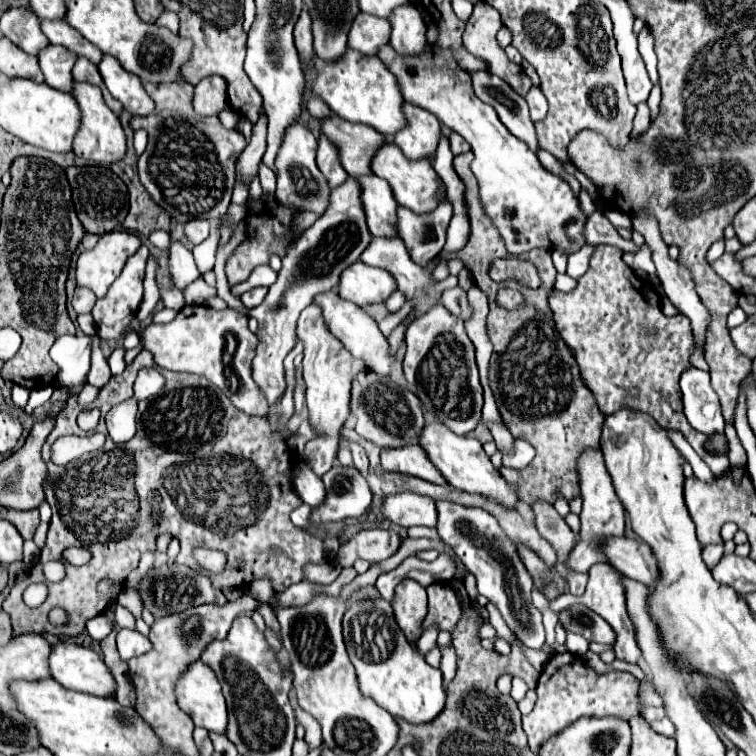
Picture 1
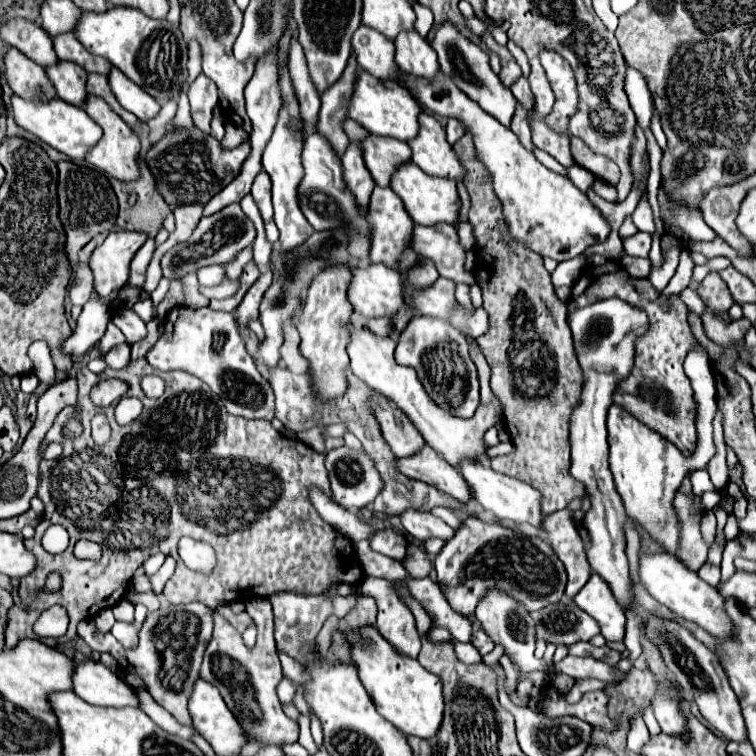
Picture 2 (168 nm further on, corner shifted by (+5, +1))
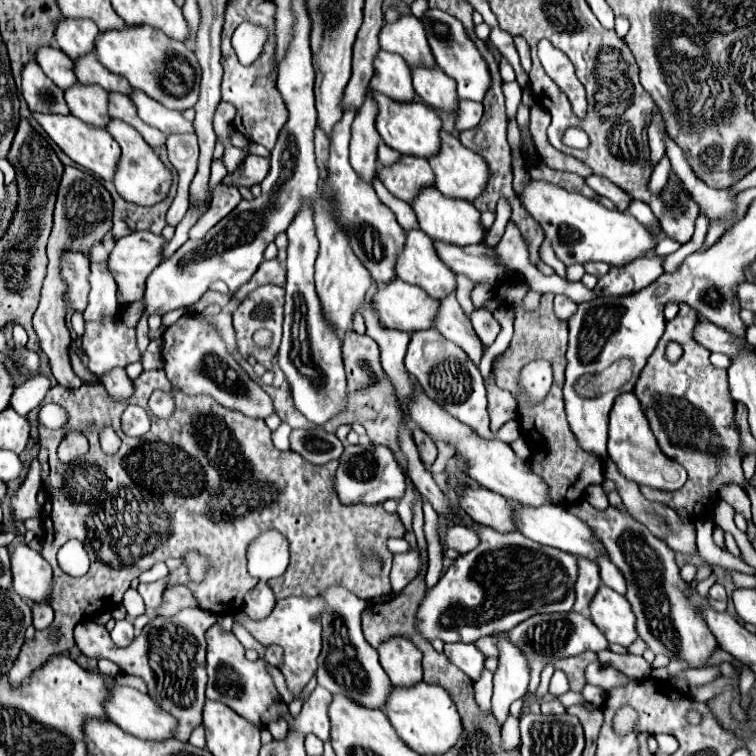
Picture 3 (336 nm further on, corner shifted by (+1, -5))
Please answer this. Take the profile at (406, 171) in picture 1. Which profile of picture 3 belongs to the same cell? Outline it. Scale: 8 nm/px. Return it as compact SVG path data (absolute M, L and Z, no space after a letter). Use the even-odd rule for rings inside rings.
M422 187L416 193L416 197L410 201L410 207L416 213L420 229L430 239L448 241L448 243L462 245L462 247L472 245L472 243L480 243L484 239L486 231L480 225L480 211L466 199L454 199L454 197L440 195L440 191L436 191L436 187Z

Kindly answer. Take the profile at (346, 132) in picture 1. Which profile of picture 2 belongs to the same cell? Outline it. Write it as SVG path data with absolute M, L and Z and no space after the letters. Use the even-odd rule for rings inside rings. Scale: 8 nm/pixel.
M370 135L360 145L364 151L366 167L370 169L376 185L384 185L384 187L390 185L392 173L396 173L396 165L402 165L404 161L410 161L412 157L408 143L396 141L392 137Z

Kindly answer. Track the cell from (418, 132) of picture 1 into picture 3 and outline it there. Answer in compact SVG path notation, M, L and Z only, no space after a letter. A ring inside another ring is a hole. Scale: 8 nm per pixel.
M440 131L440 149L436 155L432 155L428 159L434 175L436 175L436 189L448 197L458 197L458 199L466 199L466 201L472 201L476 199L482 191L484 191L484 181L488 179L488 167L484 163L484 159L466 149L458 137L446 133L446 131Z

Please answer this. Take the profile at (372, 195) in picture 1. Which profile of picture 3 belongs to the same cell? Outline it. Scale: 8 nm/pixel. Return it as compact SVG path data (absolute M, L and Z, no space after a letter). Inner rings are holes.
M420 229L406 231L406 243L398 253L394 269L398 279L422 287L434 299L442 299L456 287L456 275L440 263L432 239Z

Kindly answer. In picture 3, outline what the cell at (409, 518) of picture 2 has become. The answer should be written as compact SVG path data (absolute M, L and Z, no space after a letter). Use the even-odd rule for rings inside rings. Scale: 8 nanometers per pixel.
M452 525L444 533L444 543L448 547L456 549L458 553L464 553L464 551L472 551L472 547L476 547L478 539L472 529L468 529L464 525Z

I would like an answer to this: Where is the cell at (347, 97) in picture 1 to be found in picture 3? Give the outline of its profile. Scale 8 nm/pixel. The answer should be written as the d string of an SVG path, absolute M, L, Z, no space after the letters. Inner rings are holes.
M372 91L372 97L378 105L376 129L388 147L396 149L398 153L416 155L416 157L430 157L438 151L438 147L440 147L438 131L442 129L442 121L432 107L428 107L426 103L418 103L418 101L398 103L398 101L392 101L390 97L386 97L378 91Z

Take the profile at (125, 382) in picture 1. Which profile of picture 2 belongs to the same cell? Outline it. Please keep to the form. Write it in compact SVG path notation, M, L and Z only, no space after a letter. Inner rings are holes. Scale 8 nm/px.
M146 359L130 361L130 365L120 371L106 369L102 375L80 367L76 379L84 433L76 441L62 437L62 427L72 417L72 407L62 409L46 433L46 439L64 445L64 455L40 463L38 495L46 509L32 541L26 541L26 547L38 559L38 567L20 581L18 593L20 599L30 603L30 611L22 611L16 605L10 609L6 649L14 649L22 639L40 639L32 631L32 625L40 613L52 605L62 605L70 617L62 643L74 639L76 625L82 619L92 619L106 607L114 607L128 591L134 571L150 555L160 551L178 559L178 583L166 599L170 603L200 601L210 609L228 601L246 601L250 595L270 597L278 591L320 595L332 585L356 585L364 579L350 539L336 533L332 525L326 525L326 521L316 515L308 497L312 487L324 489L324 493L332 497L322 453L316 453L296 439L282 437L270 421L254 419L252 429L248 429L248 421L230 415L222 401L198 377L184 371L158 373ZM154 373L166 381L168 389L162 397L148 399L140 389L140 381L144 375ZM104 377L122 379L128 383L126 395L138 397L144 403L144 413L136 423L128 427L116 423L116 401L106 409L90 401L90 389ZM96 413L106 413L112 425L112 437L104 447L98 447L90 437L90 419ZM220 433L222 457L218 453ZM194 451L202 453L196 461L192 457ZM54 523L66 527L70 533L70 545L60 555L48 553L40 543L48 525ZM182 535L190 535L214 547L214 577L190 571L184 561L180 561L176 543ZM80 539L100 543L102 557L98 561L76 559L72 551ZM110 543L114 543L114 547L110 547ZM50 571L62 573L64 585L60 593L40 593ZM348 571L358 575L348 575Z

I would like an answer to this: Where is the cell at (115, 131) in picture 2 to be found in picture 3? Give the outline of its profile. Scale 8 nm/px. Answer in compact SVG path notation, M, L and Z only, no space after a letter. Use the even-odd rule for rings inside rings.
M110 119L106 129L114 137L114 141L122 147L122 155L114 169L114 183L116 183L118 193L126 201L136 203L136 205L154 205L154 203L162 201L170 189L172 175L164 167L164 163L158 159L154 149L142 139L142 135L136 129L132 129L128 123L124 123L120 119Z

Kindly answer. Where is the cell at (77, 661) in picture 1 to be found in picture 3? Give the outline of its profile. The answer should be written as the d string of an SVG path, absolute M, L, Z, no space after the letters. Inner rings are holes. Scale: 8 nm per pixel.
M112 685L108 689L104 713L118 727L140 739L168 739L176 727L176 719L148 695L122 685Z

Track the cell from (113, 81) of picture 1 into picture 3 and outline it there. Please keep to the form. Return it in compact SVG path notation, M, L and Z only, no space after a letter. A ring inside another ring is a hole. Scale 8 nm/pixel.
M132 91L130 99L132 99L132 103L136 105L138 117L140 117L144 123L156 127L158 131L162 131L162 133L166 133L166 135L194 131L192 123L186 121L180 111L166 109L162 103L156 103L154 99L148 99L148 95L144 95L142 91Z

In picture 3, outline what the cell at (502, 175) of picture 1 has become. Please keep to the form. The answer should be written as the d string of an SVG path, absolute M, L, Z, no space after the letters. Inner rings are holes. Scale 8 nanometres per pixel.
M528 179L522 185L520 201L534 221L544 231L544 237L550 241L556 257L564 265L586 263L586 261L604 261L610 265L626 265L632 259L644 257L646 251L654 247L654 241L646 227L638 223L630 213L610 211L594 199L584 197L578 191L566 191L548 181Z

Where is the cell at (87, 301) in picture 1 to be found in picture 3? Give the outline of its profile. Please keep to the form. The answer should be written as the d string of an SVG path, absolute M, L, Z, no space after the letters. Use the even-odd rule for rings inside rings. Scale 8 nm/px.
M66 251L62 259L62 277L68 283L66 297L76 311L84 311L88 305L88 291L90 291L90 259L84 253Z

